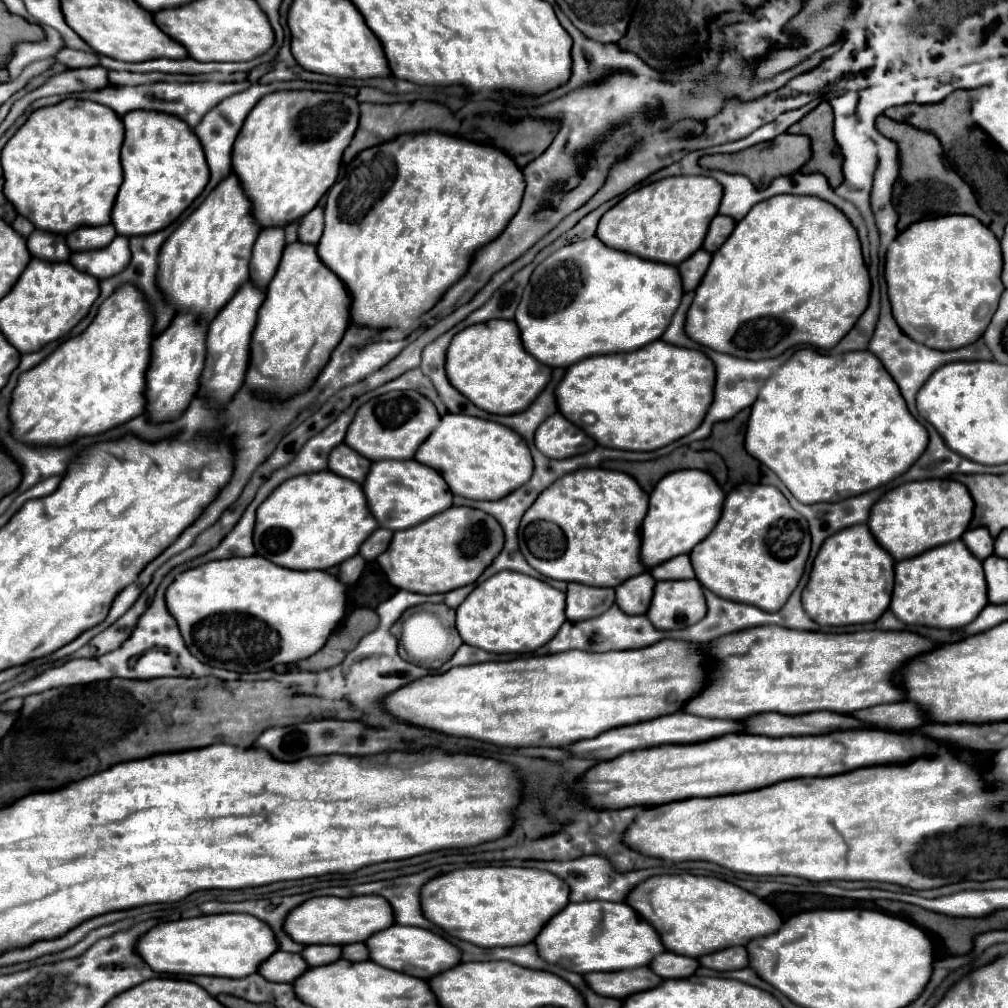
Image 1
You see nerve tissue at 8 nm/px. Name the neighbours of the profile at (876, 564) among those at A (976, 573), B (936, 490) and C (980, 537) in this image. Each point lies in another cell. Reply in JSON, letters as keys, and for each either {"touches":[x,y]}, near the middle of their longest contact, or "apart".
{"A":{"touches":[893,585]},"B":{"touches":[879,543]},"C":"apart"}

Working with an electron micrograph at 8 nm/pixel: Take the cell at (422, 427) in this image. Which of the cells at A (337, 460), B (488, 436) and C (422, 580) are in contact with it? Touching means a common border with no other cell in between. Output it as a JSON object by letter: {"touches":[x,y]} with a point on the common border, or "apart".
{"A":{"touches":[358,451]},"B":{"touches":[427,439]},"C":"apart"}

